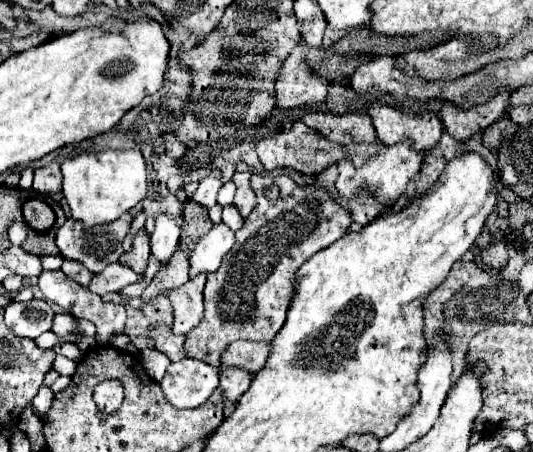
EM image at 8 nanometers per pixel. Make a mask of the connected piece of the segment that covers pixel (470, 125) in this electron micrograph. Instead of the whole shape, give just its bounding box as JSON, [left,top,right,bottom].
[439,92,511,140]

